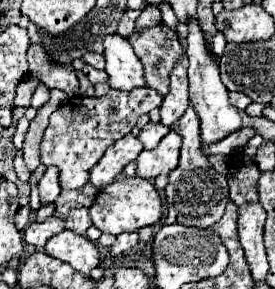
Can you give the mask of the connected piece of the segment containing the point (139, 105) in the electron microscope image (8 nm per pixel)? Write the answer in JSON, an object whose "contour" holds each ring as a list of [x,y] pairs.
{"contour":[[[139,88],[131,92],[109,90],[107,96],[101,98],[69,98],[63,106],[59,106],[49,120],[41,142],[41,162],[45,166],[59,168],[59,182],[65,190],[81,190],[89,182],[91,168],[101,160],[103,152],[131,132],[137,118],[141,114],[159,108],[163,96],[151,88]]]}

